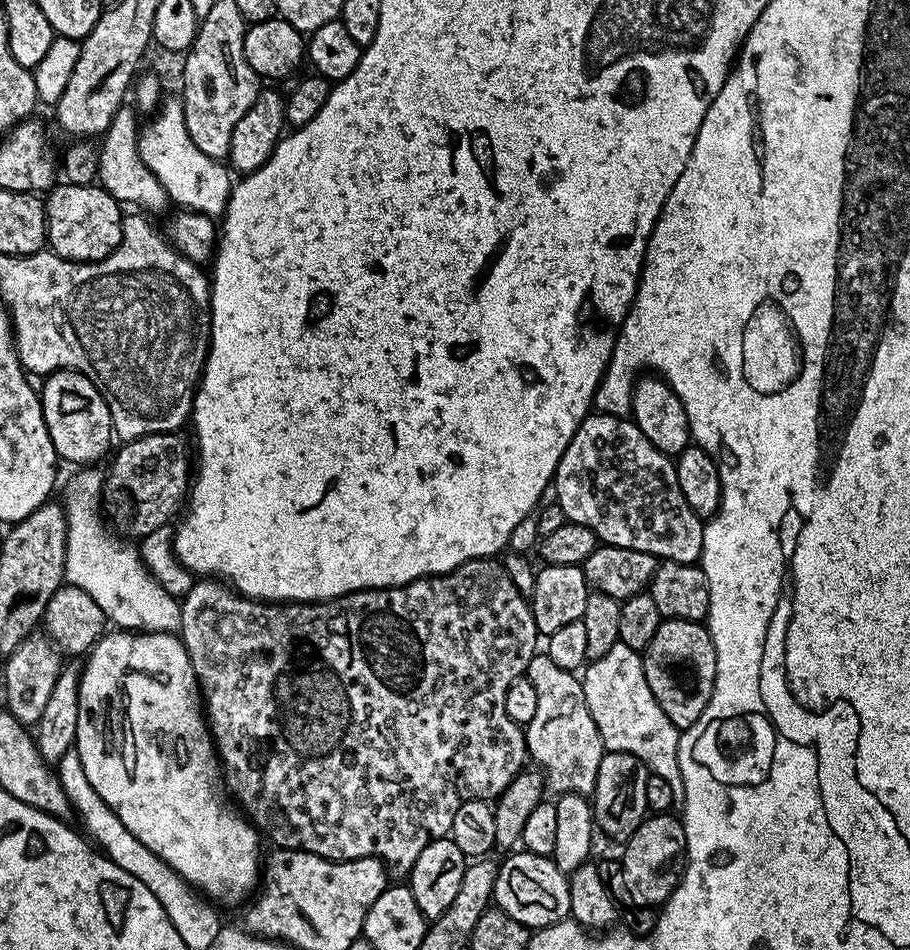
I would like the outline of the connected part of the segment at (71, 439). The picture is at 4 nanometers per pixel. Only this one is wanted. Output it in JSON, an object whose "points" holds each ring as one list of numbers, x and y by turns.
{"points":[[61,370,51,373,43,384,44,392,42,388,39,393,40,404,44,407,44,421,57,457,76,464,72,466,92,466,100,462,96,460,103,458,108,447,113,447,114,433,112,415,94,382,80,372]]}

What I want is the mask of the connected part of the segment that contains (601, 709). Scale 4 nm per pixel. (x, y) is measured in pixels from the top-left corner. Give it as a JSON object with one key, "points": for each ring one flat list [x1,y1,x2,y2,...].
{"points":[[617,642,610,650,606,650,606,654,602,654,602,658,591,661,583,669,582,683,586,694,586,706,590,706,590,718,594,718,594,726,598,726,598,734,604,743,605,753,625,752,640,758,651,775,663,778,668,783,676,801,683,801,684,783,682,770,678,766,681,729,676,728,674,722,670,722,670,718,666,718,654,694,650,694,650,686,646,683,643,655,630,650,630,646]]}

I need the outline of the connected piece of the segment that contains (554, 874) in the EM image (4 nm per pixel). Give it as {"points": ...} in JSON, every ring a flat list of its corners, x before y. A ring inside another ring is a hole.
{"points":[[523,850,513,851,503,861,499,861,496,869,496,890,494,904,510,914,510,918,518,918,529,930,548,928,559,920,569,919,570,890,568,876,553,862,551,856,539,856]]}

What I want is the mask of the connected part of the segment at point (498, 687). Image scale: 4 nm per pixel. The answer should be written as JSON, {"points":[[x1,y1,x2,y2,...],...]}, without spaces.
{"points":[[499,559,468,560,466,563,458,565,454,570,442,573,441,576,424,576,421,580,415,580,409,584,400,584,397,588,364,588,360,592,351,592,333,600,321,600,319,602,252,600,248,596,242,595,241,592,237,592,235,588,219,578,200,578,193,583,191,590,184,595,179,603,181,628,178,635,180,641,184,644,190,662,194,666,196,680,200,684,208,727,212,733,216,745,216,754,222,769,223,783,226,785,227,791,234,797,235,803,242,809,244,815,256,825,257,829,267,839,269,836,273,840,273,845,276,848,295,848,298,852,309,852,327,860,357,860,358,858,374,856,376,859,384,861,393,873,396,871,408,874,411,873,418,854,422,854,422,850,426,850,428,843,432,840,443,840,451,833,454,814,458,814,458,806,462,806,462,802,467,800,491,801,493,798,498,798,508,788,513,778,520,775,525,767,525,729,521,725,515,724,506,714,506,690,510,690,510,682,514,682,519,676,527,673,528,663,538,652,538,648,536,648,538,633,536,623,532,617,531,603,519,592,518,587,514,586,514,582,510,580,510,575,507,574]]}

